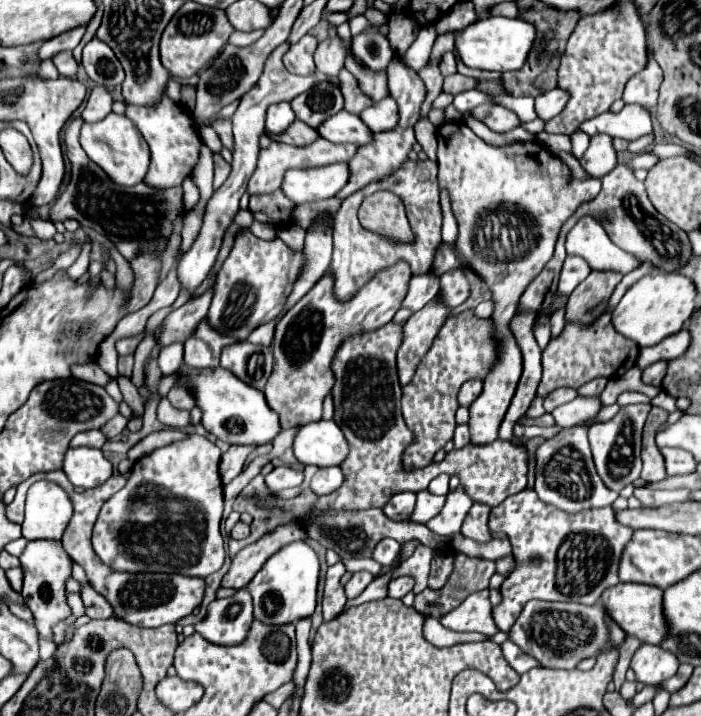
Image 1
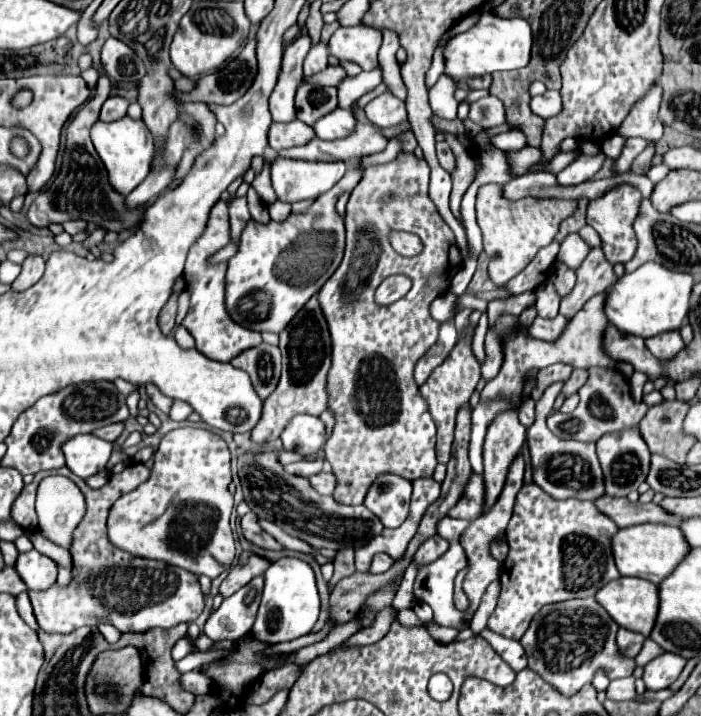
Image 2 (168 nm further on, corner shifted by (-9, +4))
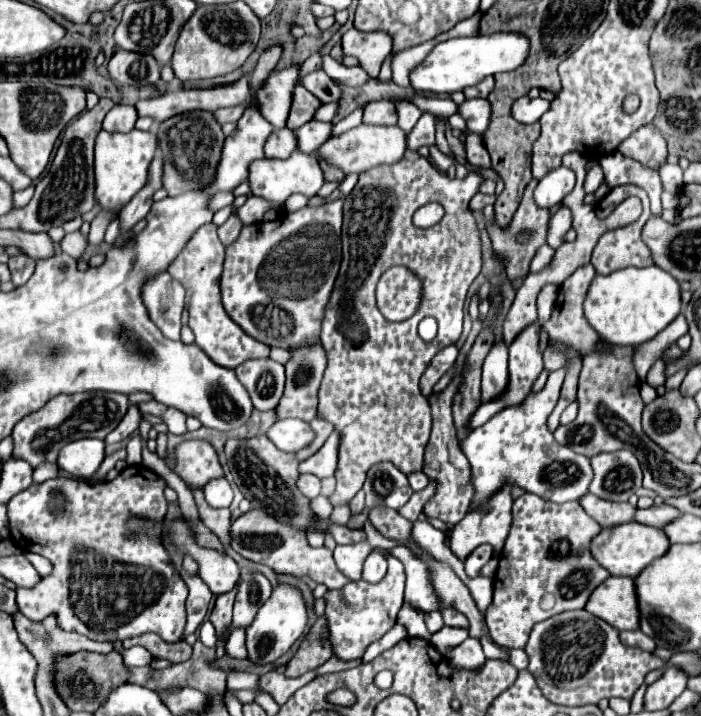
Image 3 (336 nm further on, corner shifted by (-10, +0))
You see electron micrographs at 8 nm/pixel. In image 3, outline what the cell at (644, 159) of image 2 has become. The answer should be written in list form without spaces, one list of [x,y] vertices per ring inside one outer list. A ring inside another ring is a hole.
[[[618,150],[608,154],[608,156],[604,156],[600,160],[600,166],[604,170],[604,184],[608,188],[616,188],[616,186],[628,184],[628,182],[642,186],[648,192],[648,196],[650,196],[652,215],[662,216],[662,184],[660,184],[660,176],[656,172],[644,170],[638,162],[628,160]]]

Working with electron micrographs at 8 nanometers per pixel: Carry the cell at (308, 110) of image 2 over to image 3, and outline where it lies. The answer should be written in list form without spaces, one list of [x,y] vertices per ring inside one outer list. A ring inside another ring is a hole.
[[[298,84],[292,94],[292,106],[290,106],[290,116],[288,116],[286,126],[290,130],[296,130],[302,124],[310,122],[318,106],[320,106],[320,100],[316,96],[312,96],[302,84]]]

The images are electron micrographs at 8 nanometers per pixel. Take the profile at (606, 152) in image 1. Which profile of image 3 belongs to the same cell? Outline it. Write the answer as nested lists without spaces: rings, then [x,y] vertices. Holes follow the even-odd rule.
[[[560,166],[554,168],[552,172],[548,172],[542,182],[538,182],[536,190],[534,190],[534,200],[540,208],[552,208],[558,206],[562,202],[562,198],[566,194],[570,194],[570,190],[574,188],[576,176],[572,170]]]

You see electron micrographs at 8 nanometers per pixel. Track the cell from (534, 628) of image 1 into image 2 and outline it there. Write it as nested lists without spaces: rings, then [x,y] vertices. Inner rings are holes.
[[[595,598],[585,600],[565,600],[559,604],[543,606],[531,626],[521,638],[521,644],[529,656],[529,668],[535,670],[543,680],[555,686],[565,696],[575,694],[581,686],[593,680],[595,670],[605,668],[611,680],[631,676],[635,670],[633,658],[623,658],[615,644],[615,634],[619,626],[607,614],[603,606]]]

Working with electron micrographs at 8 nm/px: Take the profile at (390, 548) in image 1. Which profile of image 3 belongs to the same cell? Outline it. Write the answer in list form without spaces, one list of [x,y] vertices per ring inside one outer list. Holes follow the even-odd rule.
[[[372,552],[366,562],[364,562],[364,572],[362,572],[362,580],[366,582],[380,582],[386,576],[386,568],[388,562],[380,552]]]

